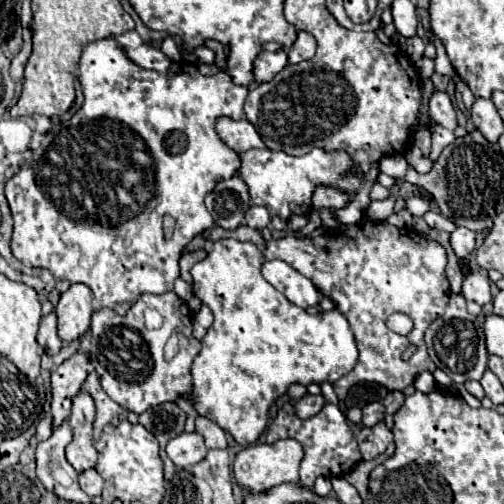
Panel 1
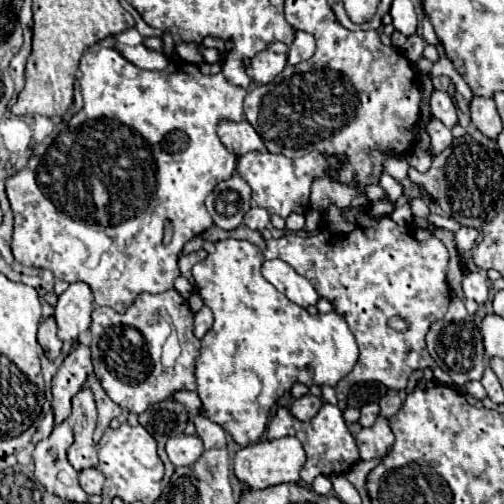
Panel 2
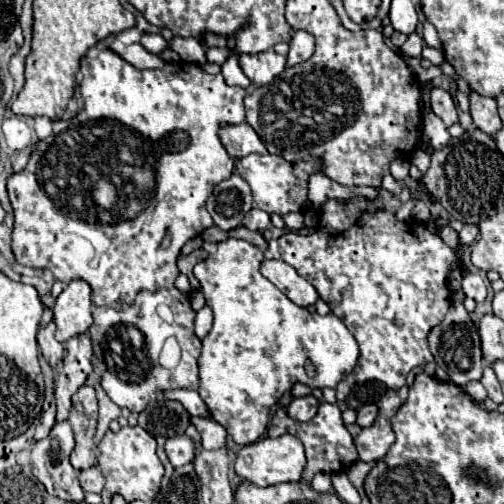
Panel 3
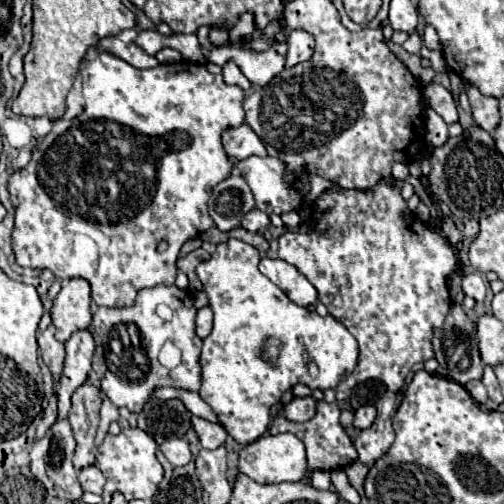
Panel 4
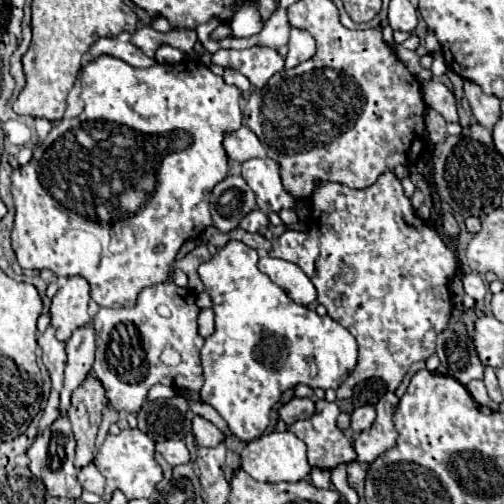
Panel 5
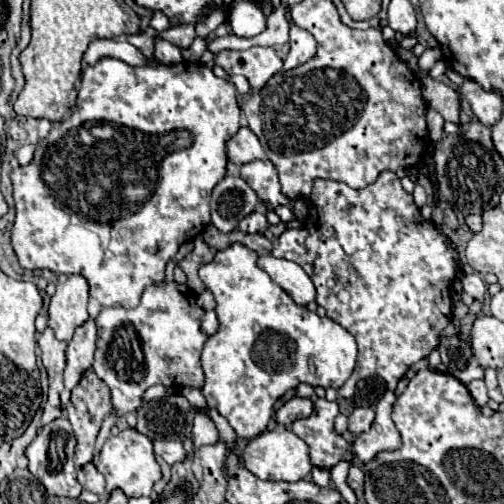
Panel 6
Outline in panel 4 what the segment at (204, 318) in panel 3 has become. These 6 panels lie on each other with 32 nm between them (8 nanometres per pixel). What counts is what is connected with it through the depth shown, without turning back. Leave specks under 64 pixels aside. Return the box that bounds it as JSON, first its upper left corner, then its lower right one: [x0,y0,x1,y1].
[196,306,212,338]

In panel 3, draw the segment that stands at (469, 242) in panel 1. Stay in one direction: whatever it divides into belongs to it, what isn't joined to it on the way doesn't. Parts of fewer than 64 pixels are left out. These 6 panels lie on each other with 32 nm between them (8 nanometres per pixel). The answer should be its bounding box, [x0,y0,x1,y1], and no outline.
[458,224,478,248]

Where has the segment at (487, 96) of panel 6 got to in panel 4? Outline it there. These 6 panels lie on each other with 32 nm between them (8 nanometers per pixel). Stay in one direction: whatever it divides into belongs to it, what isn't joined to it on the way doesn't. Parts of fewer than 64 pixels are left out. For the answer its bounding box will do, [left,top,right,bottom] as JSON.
[466,84,500,132]

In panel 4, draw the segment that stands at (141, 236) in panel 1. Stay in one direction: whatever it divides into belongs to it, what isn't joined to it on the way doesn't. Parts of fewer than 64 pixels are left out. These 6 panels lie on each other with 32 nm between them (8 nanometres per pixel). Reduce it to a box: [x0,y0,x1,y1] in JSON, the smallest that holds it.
[8,52,244,308]

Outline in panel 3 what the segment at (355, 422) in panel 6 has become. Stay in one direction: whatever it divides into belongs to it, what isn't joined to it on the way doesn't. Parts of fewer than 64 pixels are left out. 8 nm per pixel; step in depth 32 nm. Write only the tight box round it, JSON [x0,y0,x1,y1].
[356,404,378,428]

